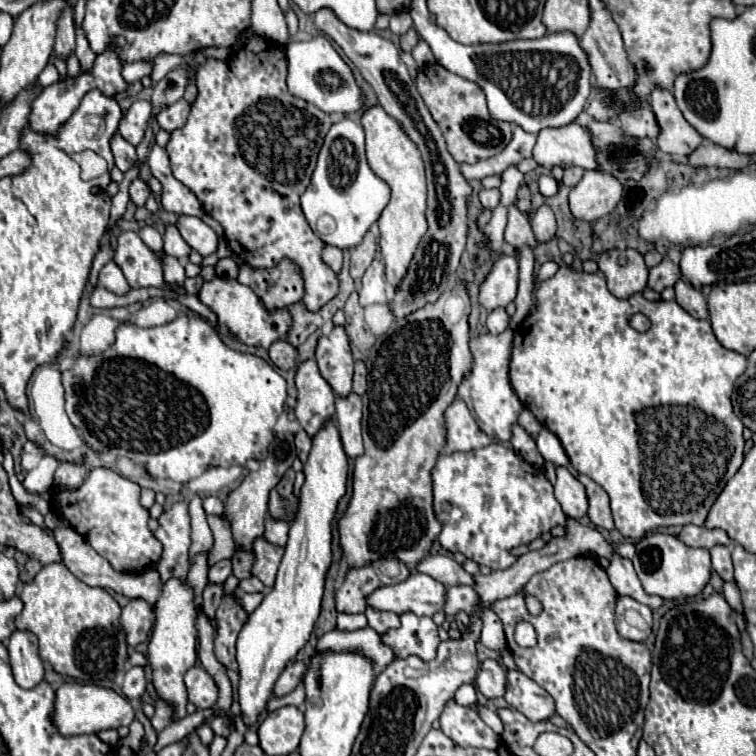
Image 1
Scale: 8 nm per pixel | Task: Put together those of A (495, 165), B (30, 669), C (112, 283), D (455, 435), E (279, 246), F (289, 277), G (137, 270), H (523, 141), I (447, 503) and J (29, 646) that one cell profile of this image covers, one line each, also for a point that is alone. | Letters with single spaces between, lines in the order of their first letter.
A H
B J
C
D
E
F
G
I

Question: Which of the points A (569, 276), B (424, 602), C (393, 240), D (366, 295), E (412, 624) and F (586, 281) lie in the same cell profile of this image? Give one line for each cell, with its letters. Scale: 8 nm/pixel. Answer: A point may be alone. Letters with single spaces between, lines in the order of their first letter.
A F
B
C
D
E

